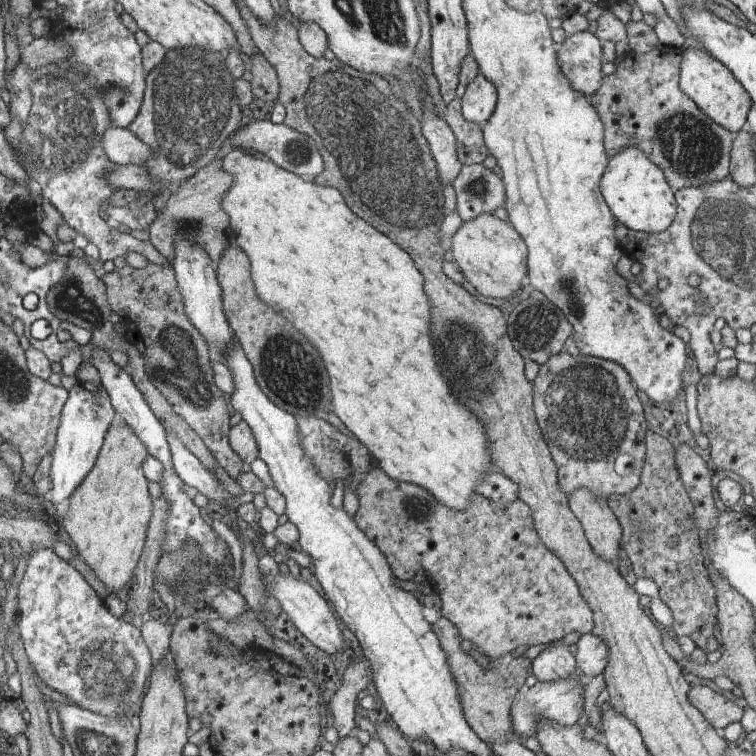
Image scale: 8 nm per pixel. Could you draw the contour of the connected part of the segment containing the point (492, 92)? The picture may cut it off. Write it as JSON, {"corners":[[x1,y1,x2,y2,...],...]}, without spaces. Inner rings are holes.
{"corners":[[481,73,466,88,461,99,462,117,469,122,483,126,497,107,497,88]]}

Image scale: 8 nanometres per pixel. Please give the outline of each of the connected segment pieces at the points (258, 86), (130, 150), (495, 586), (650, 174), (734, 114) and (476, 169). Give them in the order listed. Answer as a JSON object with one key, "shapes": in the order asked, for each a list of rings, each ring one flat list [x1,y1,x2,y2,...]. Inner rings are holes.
{"shapes":[[[255,52,249,63,252,72,252,81,250,82,251,92,256,99,262,99,266,102,279,99,279,79,274,68,267,62,266,58]],[[111,127,104,136,105,152,118,165,144,165,151,158,150,148,128,128]],[[380,468,372,469,371,472,363,479,363,482,356,488,356,494,360,501,360,508,353,517,357,526,378,546,382,555,388,560,389,566,393,570,394,576,399,580,408,581,414,578,420,570,426,574,426,580,432,581,434,590,443,594,446,598,446,607,443,610,443,618,458,628,462,634,462,639,472,643,474,647,483,654,487,660,495,663,504,653,512,653,518,646,538,646,540,644,549,644,562,639,572,632,580,632,582,635,593,633,596,626,596,618,594,618,593,610,589,604,585,602,584,596,581,595,580,588,573,576,569,574,565,564,553,554,553,550,546,548,541,542,541,538,537,534,535,524,533,522,532,512,529,507,519,499,506,503,496,499,481,496,474,493,472,496,472,505,465,510,456,510,441,504,434,494,425,490,422,486,413,483,397,482,390,479]],[[628,147,611,158,601,179,601,191,614,218,630,231,659,234,676,221,676,202,672,188,666,184,665,172,638,147]],[[684,45,680,52,684,59,681,62,681,90,686,92,713,122,730,133,737,134,744,128,752,106,749,92,742,87,733,72,709,52,695,50,688,45]],[[482,163,464,165,452,187,456,191,456,212,463,222,485,213,494,214,508,201,501,176,484,168]]]}

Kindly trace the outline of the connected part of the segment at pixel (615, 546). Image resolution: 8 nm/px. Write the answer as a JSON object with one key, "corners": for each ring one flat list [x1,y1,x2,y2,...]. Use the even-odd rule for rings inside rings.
{"corners":[[577,489,568,496,569,508,580,520,589,544,602,560,616,561,621,548,621,527,607,504,607,499]]}

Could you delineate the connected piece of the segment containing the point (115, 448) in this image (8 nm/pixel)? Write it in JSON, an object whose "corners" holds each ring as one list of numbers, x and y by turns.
{"corners":[[110,427,98,454,93,470,70,496,68,512,59,526,76,545,78,557,94,572,107,591,123,594,124,586,134,574,138,558,144,550,152,500,148,494,148,480,144,478,144,461,150,456,148,447,136,432]]}

